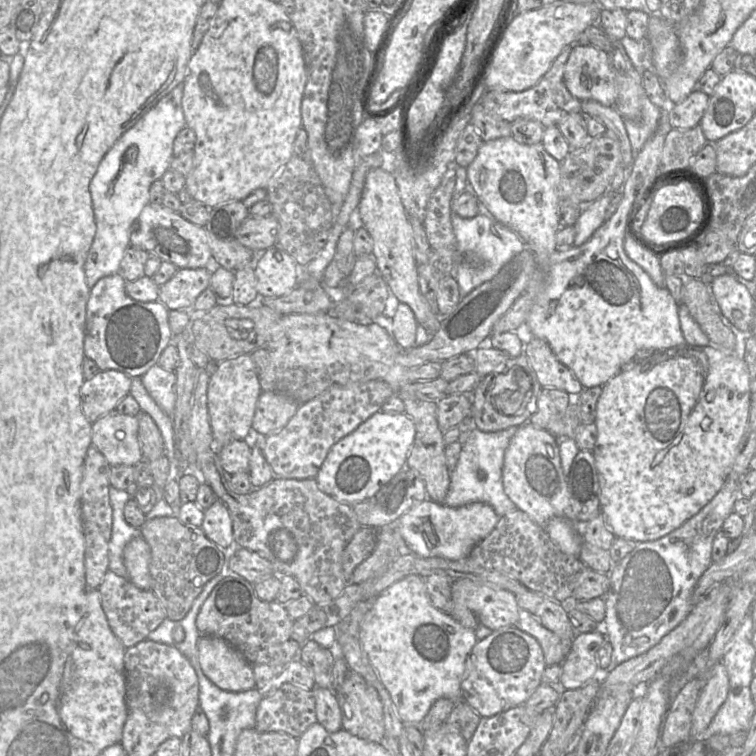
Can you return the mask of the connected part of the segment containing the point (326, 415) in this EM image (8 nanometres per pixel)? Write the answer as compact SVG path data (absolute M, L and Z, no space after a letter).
M370 380L332 385L314 399L299 404L295 415L279 432L257 437L257 444L271 466L274 478L315 478L332 446L381 411L384 402L392 395L395 391L388 383Z

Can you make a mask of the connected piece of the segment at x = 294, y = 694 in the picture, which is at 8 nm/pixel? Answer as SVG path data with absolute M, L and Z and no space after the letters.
M286 683L272 695L262 697L256 712L259 732L285 732L298 739L314 723L314 690Z

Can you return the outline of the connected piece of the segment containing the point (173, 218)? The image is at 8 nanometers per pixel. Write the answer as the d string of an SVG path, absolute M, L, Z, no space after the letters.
M148 203L132 226L130 245L156 254L178 268L212 267L212 253L204 227L197 226L162 204Z

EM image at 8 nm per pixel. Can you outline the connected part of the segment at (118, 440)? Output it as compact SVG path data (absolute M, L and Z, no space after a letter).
M113 410L92 423L94 446L111 467L135 466L143 460L138 439L138 417Z

